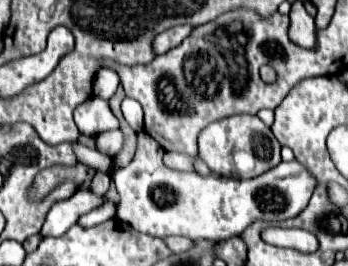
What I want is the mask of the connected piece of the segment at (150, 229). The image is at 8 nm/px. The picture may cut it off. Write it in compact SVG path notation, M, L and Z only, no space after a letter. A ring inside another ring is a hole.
M139 132L139 148L131 164L125 168L117 170L113 174L113 182L117 186L117 192L121 196L117 204L117 218L133 226L135 230L165 238L165 236L185 236L191 240L213 240L213 242L223 242L233 236L239 236L253 220L263 218L263 220L287 220L297 216L309 202L313 188L315 188L315 178L309 174L305 166L301 166L297 160L291 162L281 162L279 166L267 170L265 174L251 178L251 180L237 180L237 178L225 178L217 174L199 174L199 172L177 172L169 170L163 164L163 154L165 150L145 132Z

